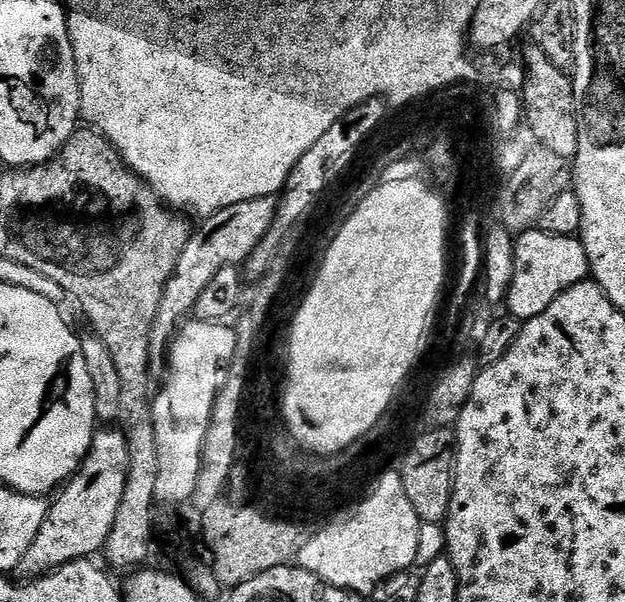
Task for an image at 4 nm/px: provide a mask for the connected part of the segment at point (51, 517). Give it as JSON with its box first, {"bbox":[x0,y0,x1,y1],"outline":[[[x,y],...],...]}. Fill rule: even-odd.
{"bbox":[18,431,131,577],"outline":[[[96,431],[95,437],[91,440],[90,452],[83,459],[74,476],[62,485],[61,491],[54,497],[56,500],[52,499],[50,501],[47,516],[41,522],[41,530],[37,530],[37,538],[33,538],[25,558],[19,563],[18,571],[20,573],[24,572],[24,577],[45,576],[48,572],[60,568],[63,564],[94,557],[94,552],[96,554],[102,553],[109,538],[109,530],[113,530],[113,522],[117,522],[117,509],[121,506],[121,494],[125,494],[125,482],[129,474],[130,461],[131,455],[129,454],[127,437],[122,431]]]}

